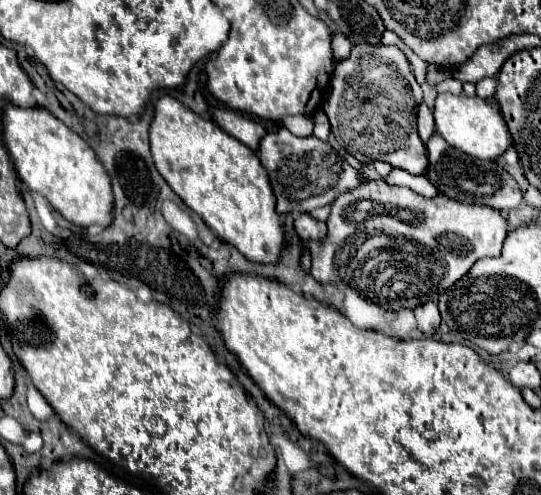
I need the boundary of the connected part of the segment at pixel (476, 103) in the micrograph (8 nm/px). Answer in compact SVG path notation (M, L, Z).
M439 93L433 107L435 115L435 129L437 133L455 149L483 159L491 161L505 153L505 149L511 145L509 129L497 109L495 103L485 101L481 97L467 97L467 95L451 95L451 93Z

